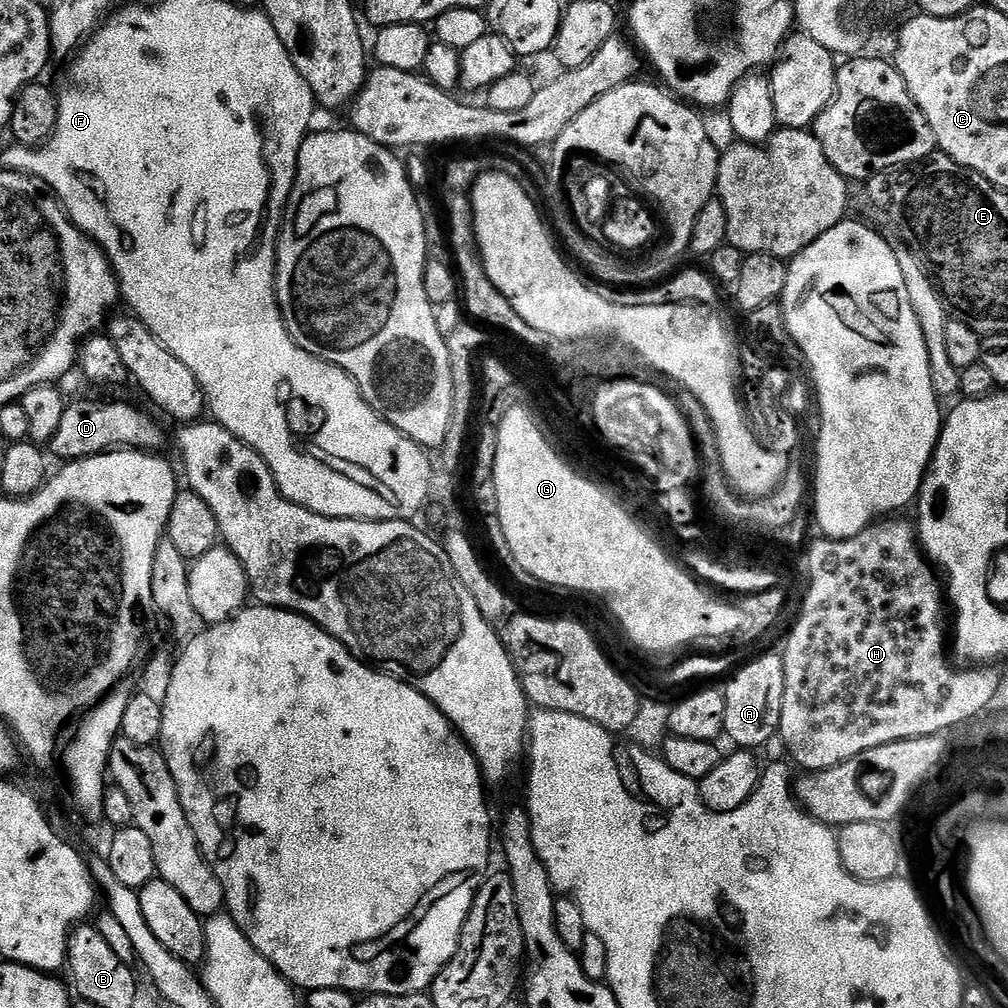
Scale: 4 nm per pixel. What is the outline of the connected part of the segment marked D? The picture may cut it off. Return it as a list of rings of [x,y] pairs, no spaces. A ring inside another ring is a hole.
[[[80,400],[65,407],[62,423],[50,441],[50,449],[60,462],[71,462],[117,450],[156,454],[163,444],[164,428],[150,413],[132,404],[115,404],[112,400]]]

